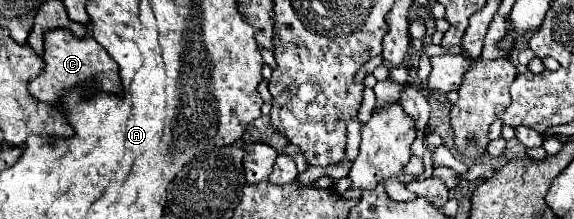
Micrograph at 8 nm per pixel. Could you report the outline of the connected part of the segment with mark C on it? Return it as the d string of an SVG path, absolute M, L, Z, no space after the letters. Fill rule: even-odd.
M61 28L51 30L45 34L45 56L43 56L43 60L45 60L45 68L35 80L31 80L29 90L37 100L41 100L41 102L45 102L57 110L61 110L61 98L67 92L71 92L73 88L83 88L85 82L95 80L95 78L97 78L97 86L91 88L91 96L95 92L109 92L109 94L119 96L119 98L123 96L117 64L111 60L107 50L101 44L97 44L91 36L87 36L87 42L85 42L85 38L83 40L73 38L69 30L61 30Z

